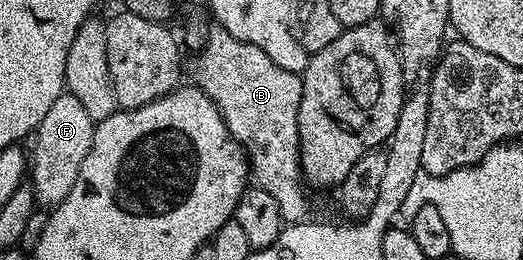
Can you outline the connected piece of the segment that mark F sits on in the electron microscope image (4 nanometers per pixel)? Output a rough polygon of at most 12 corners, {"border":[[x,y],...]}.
{"border":[[61,95],[33,133],[29,183],[40,205],[73,190],[95,126]]}

